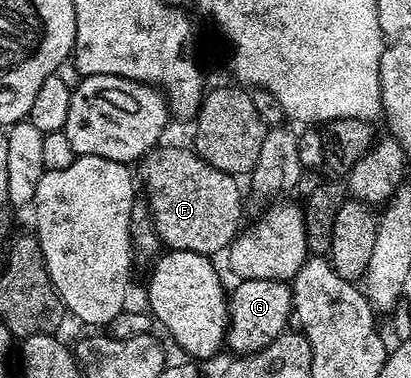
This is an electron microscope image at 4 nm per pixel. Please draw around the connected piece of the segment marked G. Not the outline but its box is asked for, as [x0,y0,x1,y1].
[226,280,293,356]

